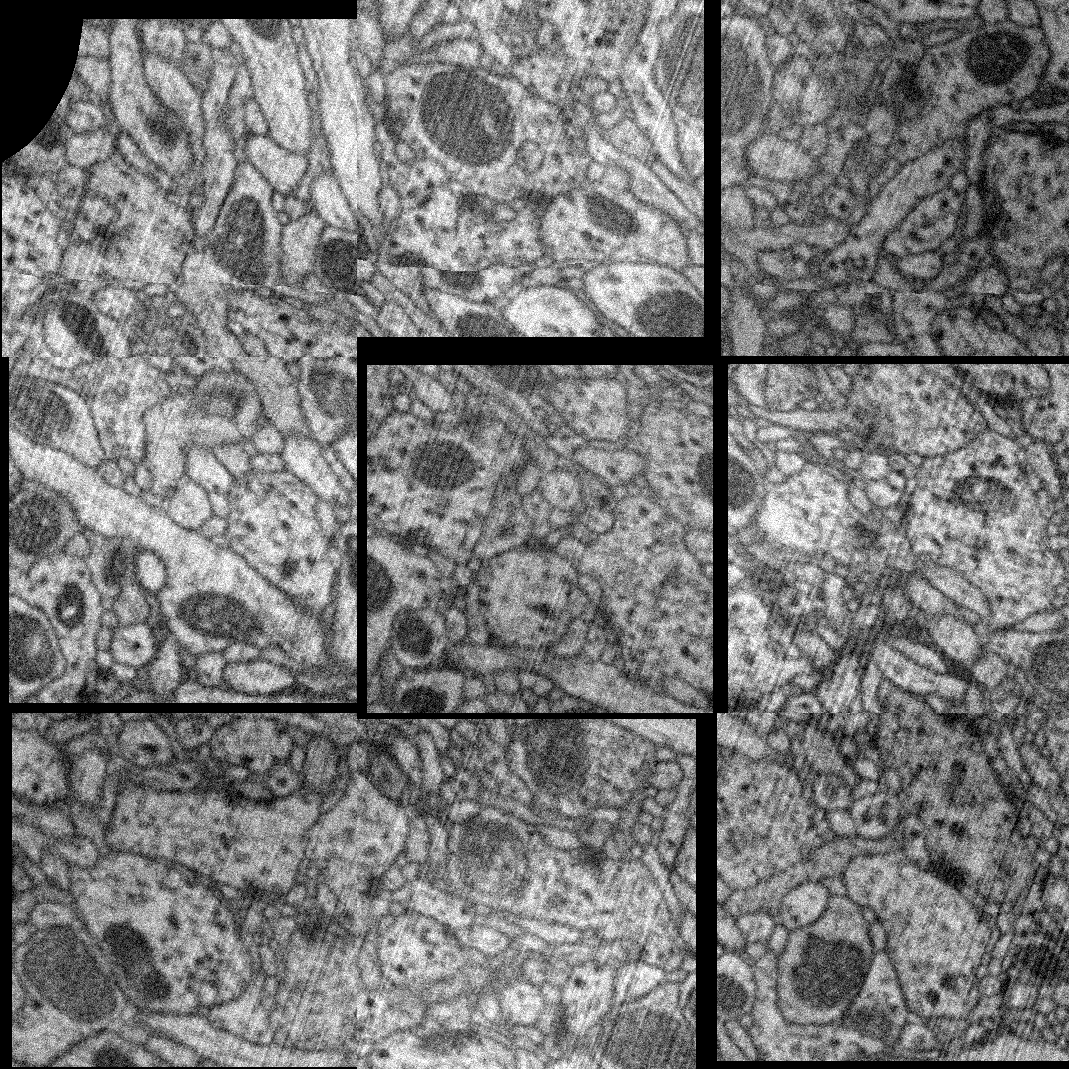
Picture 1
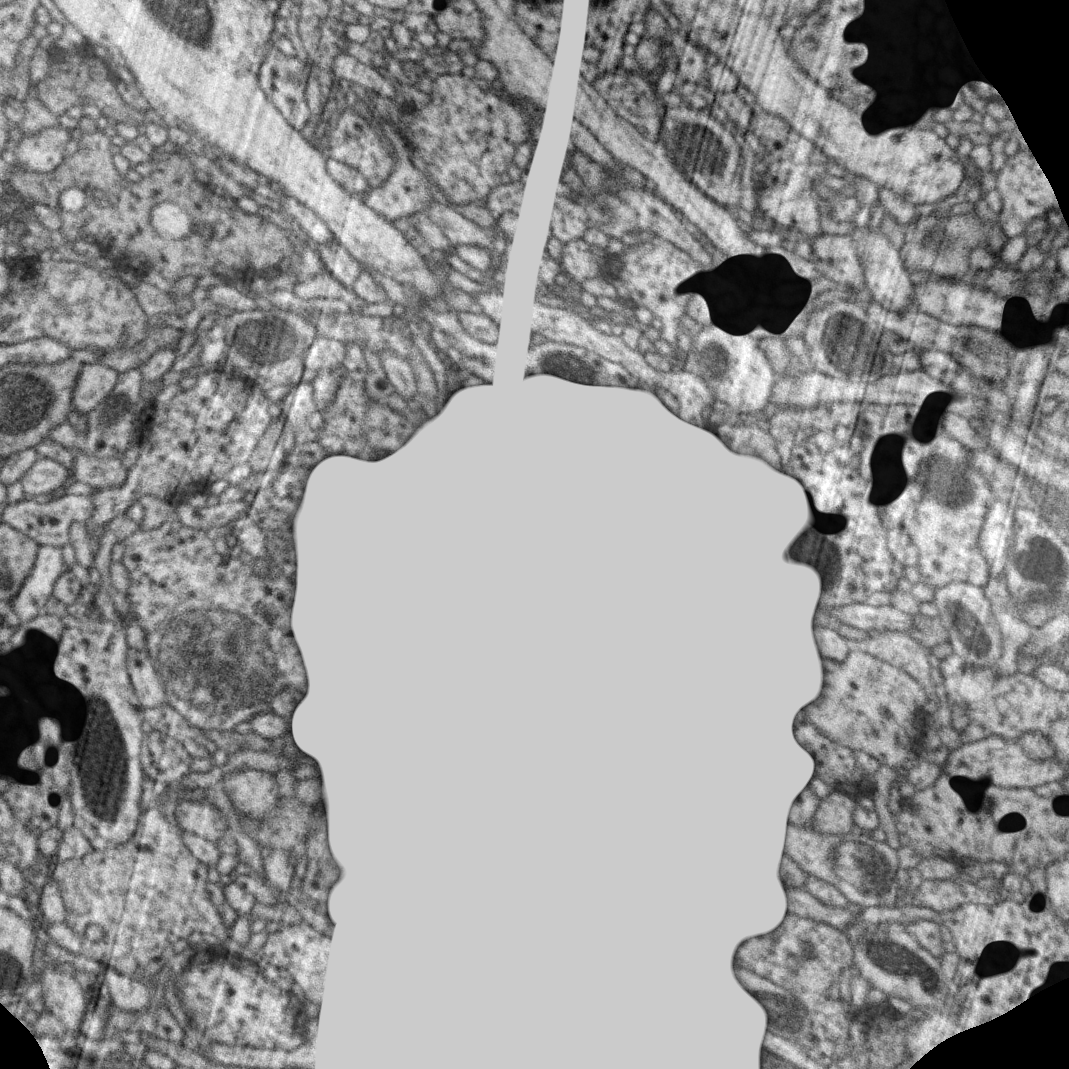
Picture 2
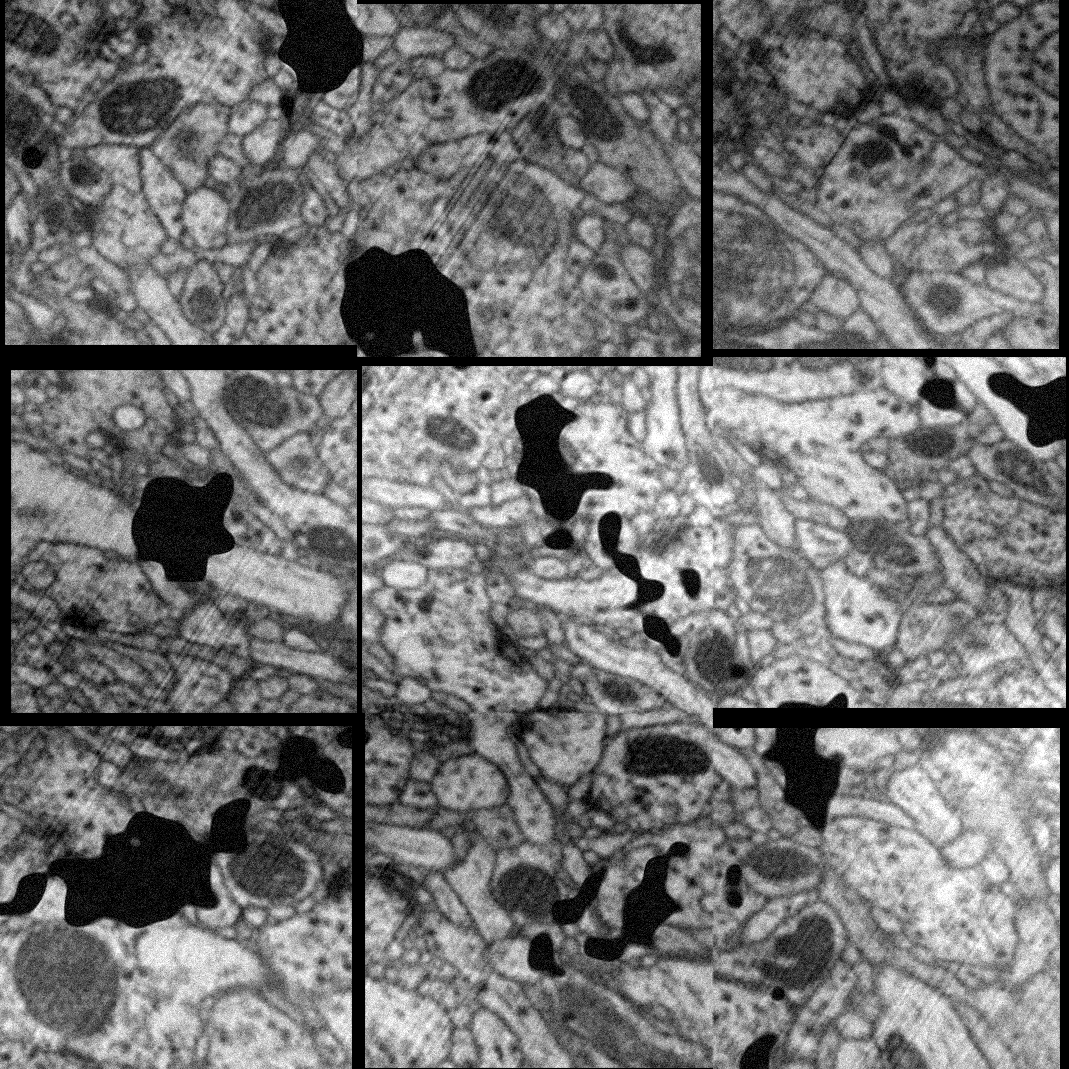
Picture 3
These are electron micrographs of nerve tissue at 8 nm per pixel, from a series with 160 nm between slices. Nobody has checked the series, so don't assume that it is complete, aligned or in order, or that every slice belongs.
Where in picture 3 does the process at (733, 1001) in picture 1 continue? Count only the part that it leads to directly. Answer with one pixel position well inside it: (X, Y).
(261, 146)

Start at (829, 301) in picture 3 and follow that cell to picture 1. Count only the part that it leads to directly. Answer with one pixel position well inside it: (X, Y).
(260, 677)

